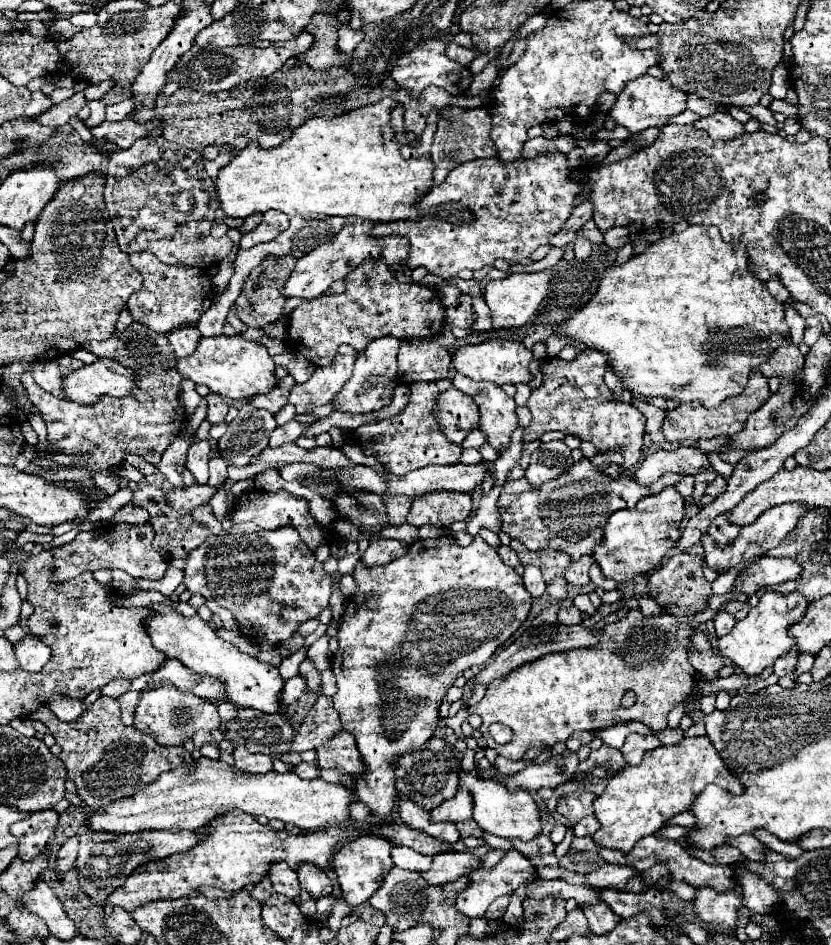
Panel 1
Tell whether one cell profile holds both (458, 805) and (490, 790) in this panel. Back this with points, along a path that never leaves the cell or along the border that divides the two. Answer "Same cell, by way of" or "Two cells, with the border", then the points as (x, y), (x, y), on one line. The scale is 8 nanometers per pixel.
Two cells, with the border (460, 787), (464, 788), (465, 790), (468, 790), (469, 794), (471, 794), (472, 796), (472, 818)

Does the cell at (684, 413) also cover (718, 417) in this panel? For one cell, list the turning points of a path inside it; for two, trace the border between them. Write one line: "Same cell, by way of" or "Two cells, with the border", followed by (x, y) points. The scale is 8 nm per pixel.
Same cell, by way of (701, 413)

